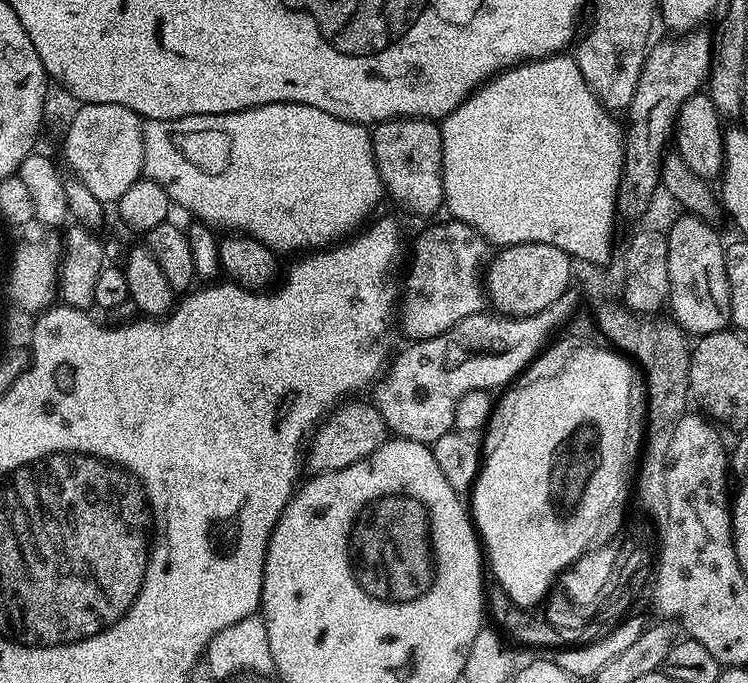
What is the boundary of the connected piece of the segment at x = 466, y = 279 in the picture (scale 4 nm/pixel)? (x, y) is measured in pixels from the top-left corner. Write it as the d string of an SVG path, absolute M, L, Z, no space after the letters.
M444 218L441 224L428 228L416 240L416 253L412 256L412 269L408 272L408 285L403 285L402 299L398 304L398 328L405 332L409 341L429 340L462 322L462 318L470 318L475 312L483 312L486 308L486 289L482 273L490 256L490 245L474 226L466 226L466 222Z

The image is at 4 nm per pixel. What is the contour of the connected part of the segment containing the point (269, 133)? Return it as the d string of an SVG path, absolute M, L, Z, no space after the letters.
M263 104L257 108L247 108L241 112L187 116L177 120L144 120L142 127L144 129L143 175L163 186L166 194L170 194L173 205L177 209L185 208L186 211L193 212L196 215L193 217L199 223L207 224L213 229L228 228L224 230L235 230L245 236L252 236L277 254L283 254L283 252L304 254L309 250L323 250L353 235L373 215L371 212L375 210L376 203L382 198L385 199L386 196L384 184L380 181L378 174L378 166L374 162L371 131L365 125L355 124L342 118L334 118L334 114L326 114L326 110L318 110L314 106Z

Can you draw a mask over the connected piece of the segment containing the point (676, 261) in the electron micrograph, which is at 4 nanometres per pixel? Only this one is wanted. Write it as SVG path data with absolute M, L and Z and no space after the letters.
M680 214L680 217L673 222L672 229L667 229L666 232L668 257L670 258L668 301L673 312L671 315L685 333L696 338L725 331L732 322L730 318L730 286L726 282L726 262L724 261L725 245L720 244L720 236L712 227L713 225L709 221L703 220L701 216Z

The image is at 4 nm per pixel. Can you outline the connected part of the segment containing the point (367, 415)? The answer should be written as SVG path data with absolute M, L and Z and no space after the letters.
M352 398L341 403L316 425L316 431L312 433L306 448L306 468L307 471L309 468L309 473L337 472L346 466L354 466L354 462L374 454L378 446L390 439L389 428L375 403L363 404L360 400L363 399Z

